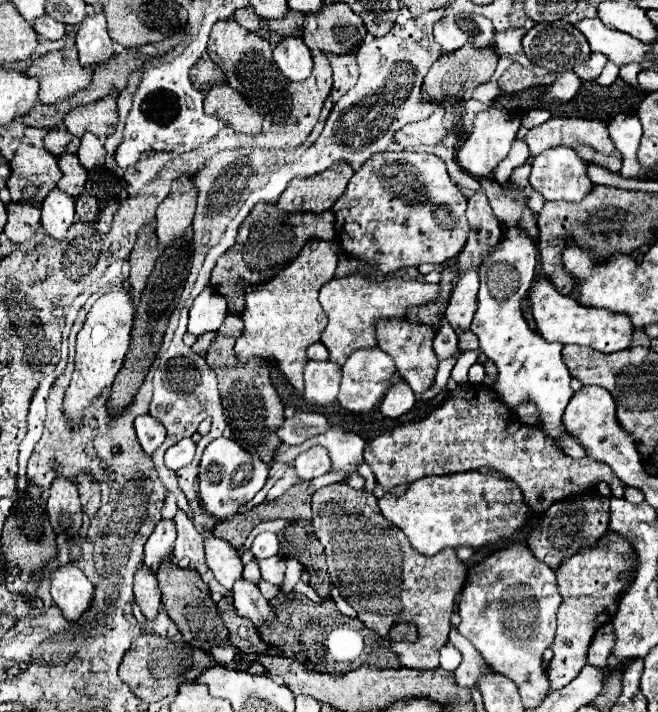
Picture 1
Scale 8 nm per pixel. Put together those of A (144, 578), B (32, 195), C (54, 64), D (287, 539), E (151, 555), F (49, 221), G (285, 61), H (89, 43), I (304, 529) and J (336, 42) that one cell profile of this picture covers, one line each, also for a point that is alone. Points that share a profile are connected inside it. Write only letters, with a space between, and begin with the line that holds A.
A
B
C
D I
E
F
G
H
J

